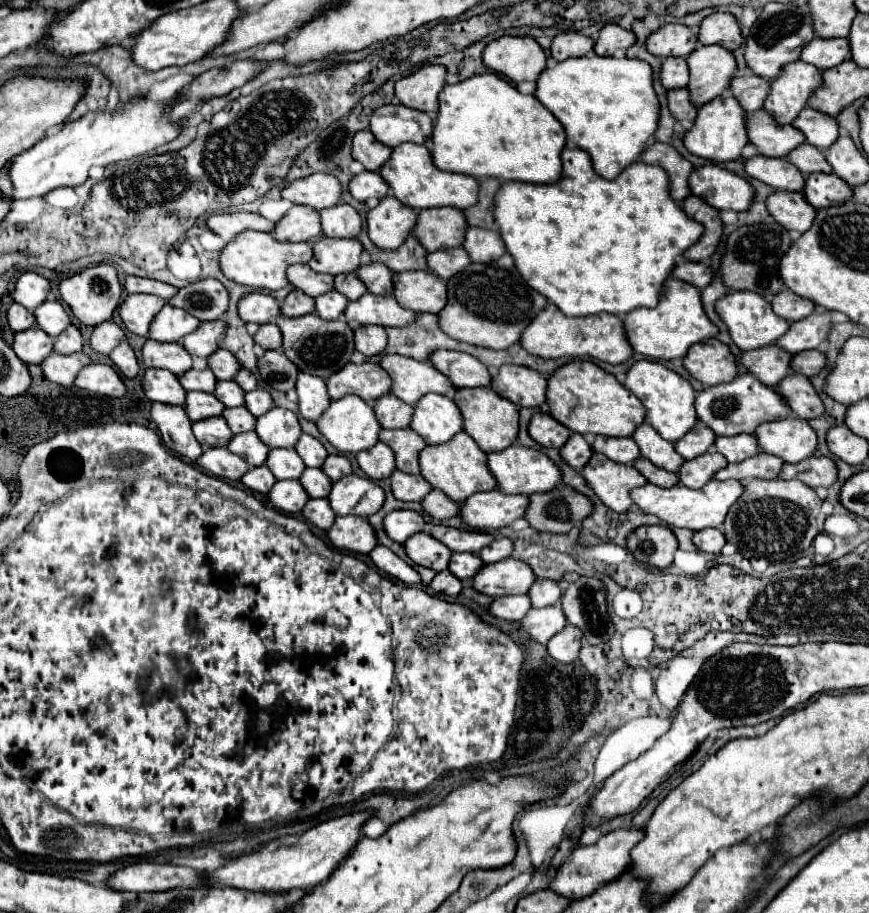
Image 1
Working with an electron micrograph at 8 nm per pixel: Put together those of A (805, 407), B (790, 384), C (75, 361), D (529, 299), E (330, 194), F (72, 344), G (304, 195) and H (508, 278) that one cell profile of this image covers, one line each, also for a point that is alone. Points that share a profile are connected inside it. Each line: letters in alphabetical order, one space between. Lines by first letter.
A B
C
D H
E G
F

